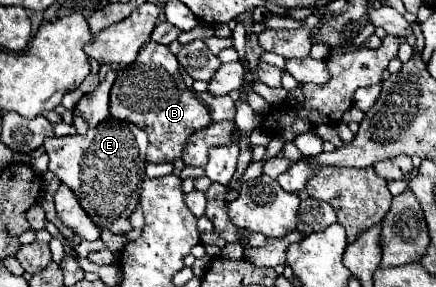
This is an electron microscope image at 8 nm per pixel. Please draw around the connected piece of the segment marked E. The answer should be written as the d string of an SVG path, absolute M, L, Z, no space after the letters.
M108 116L96 128L90 128L84 136L46 138L44 150L50 158L48 170L66 184L100 230L110 230L122 236L132 230L130 216L138 206L142 182L146 178L146 132L130 122L120 122Z

